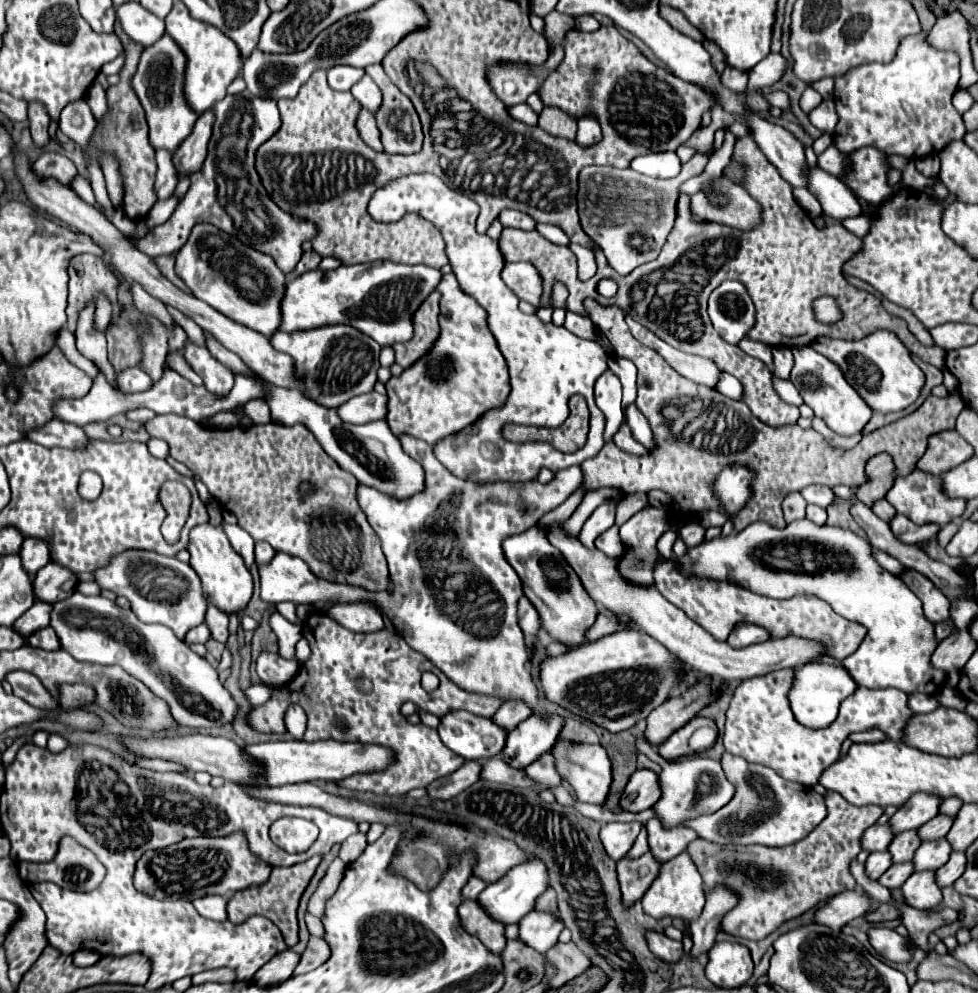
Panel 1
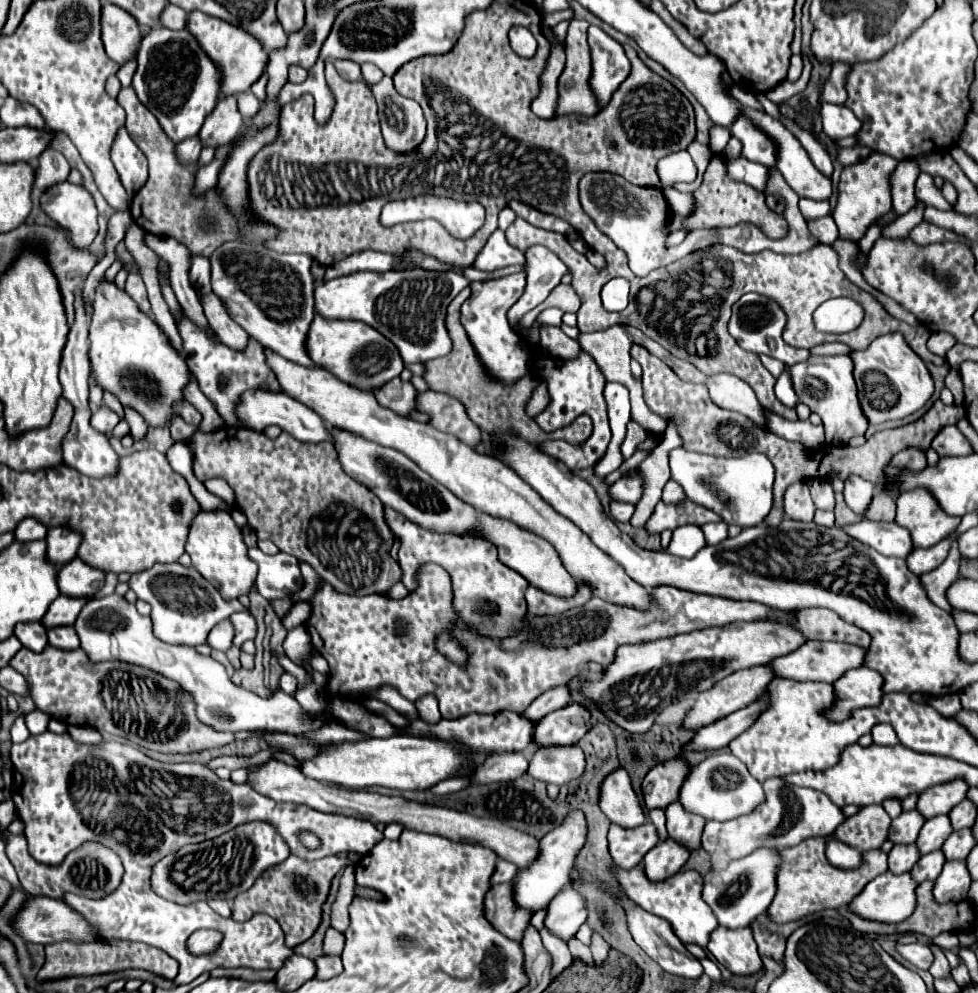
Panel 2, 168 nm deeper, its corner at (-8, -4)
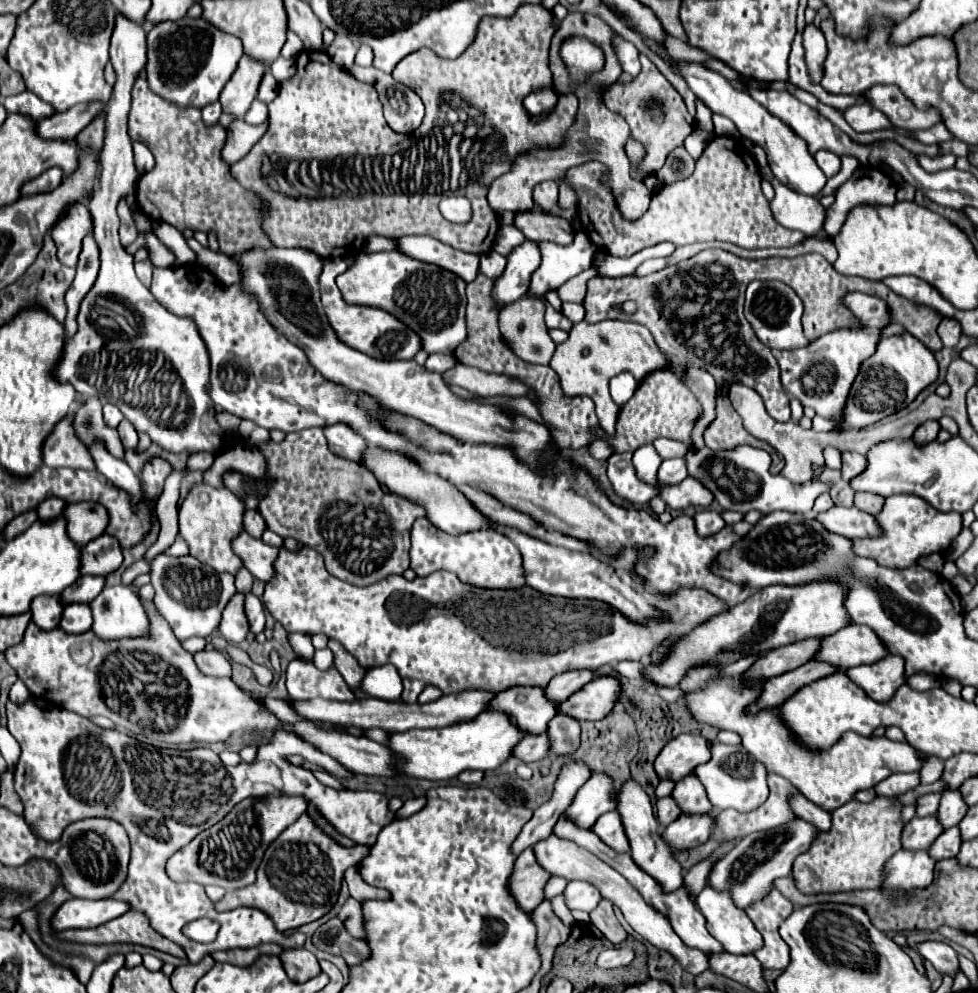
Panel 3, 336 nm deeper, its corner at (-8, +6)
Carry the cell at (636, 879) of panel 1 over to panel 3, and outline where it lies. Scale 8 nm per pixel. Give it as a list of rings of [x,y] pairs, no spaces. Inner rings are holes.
[[[693,814],[679,816],[673,824],[669,824],[661,838],[669,844],[671,850],[691,850],[707,842],[713,832],[713,814]]]

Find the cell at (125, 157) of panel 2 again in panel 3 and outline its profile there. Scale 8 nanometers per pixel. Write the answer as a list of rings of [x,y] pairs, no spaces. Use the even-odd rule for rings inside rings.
[[[133,142],[133,154],[135,154],[135,164],[137,164],[139,176],[143,176],[145,172],[149,172],[155,166],[153,154],[149,152],[149,148],[143,142]]]

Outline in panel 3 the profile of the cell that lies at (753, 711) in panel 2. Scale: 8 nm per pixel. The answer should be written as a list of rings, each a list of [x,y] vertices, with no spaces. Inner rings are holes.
[[[809,662],[803,664],[801,668],[795,668],[791,672],[785,672],[781,676],[769,678],[763,688],[761,694],[757,696],[757,700],[753,704],[749,704],[749,708],[745,708],[745,714],[757,714],[761,710],[769,710],[775,706],[781,706],[789,696],[793,696],[793,692],[797,692],[801,686],[811,684],[817,678],[829,676],[837,672],[837,668],[833,668],[831,664],[825,662]]]

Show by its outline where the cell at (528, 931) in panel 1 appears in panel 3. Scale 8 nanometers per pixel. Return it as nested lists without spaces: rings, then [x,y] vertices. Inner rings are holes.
[[[577,880],[567,884],[563,896],[569,910],[585,910],[585,912],[591,912],[601,900],[601,894],[595,886],[587,882],[577,882]]]

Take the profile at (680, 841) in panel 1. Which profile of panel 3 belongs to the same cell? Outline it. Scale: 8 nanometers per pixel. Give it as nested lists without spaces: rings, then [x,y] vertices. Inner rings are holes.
[[[693,774],[679,780],[671,796],[673,796],[673,800],[677,800],[677,806],[681,808],[681,814],[713,812],[713,806],[707,800],[703,784]]]

